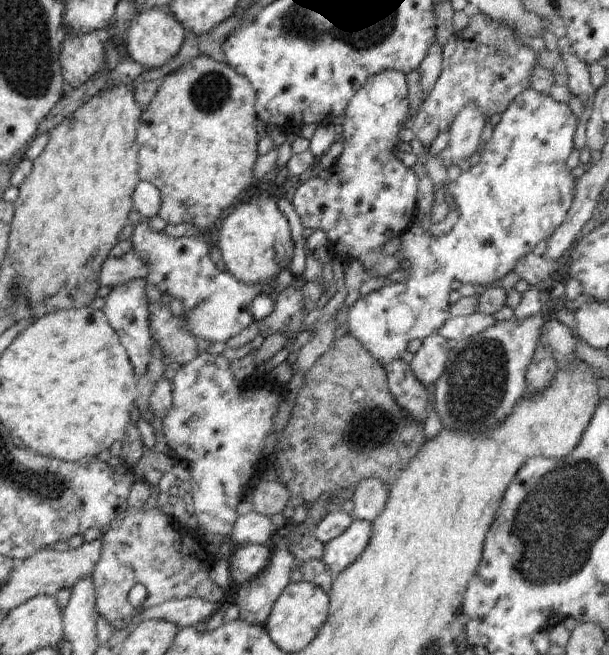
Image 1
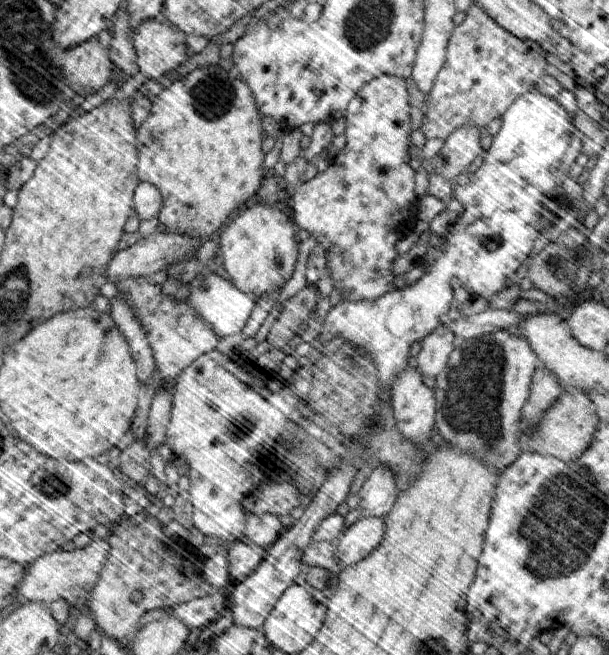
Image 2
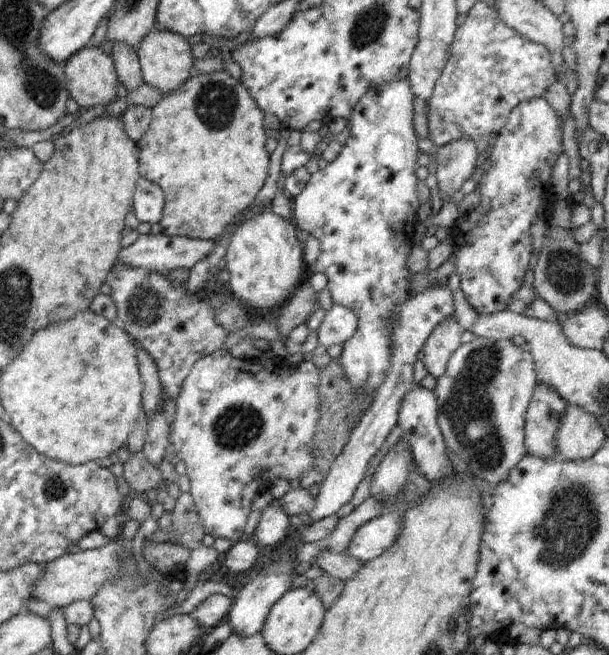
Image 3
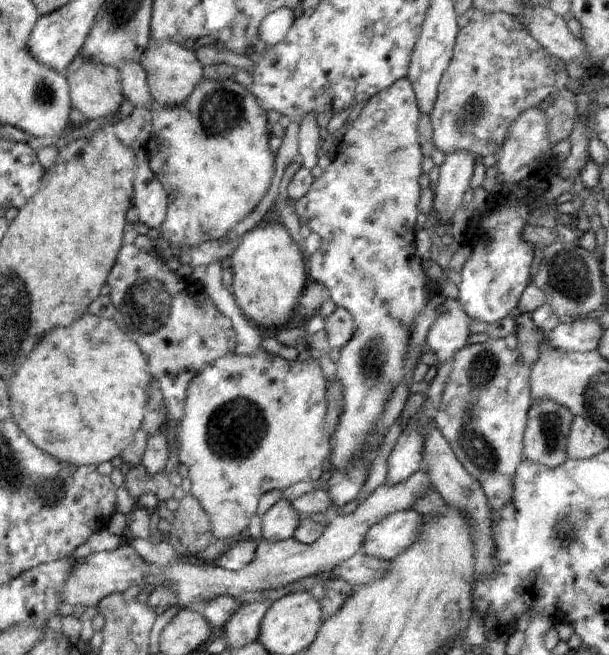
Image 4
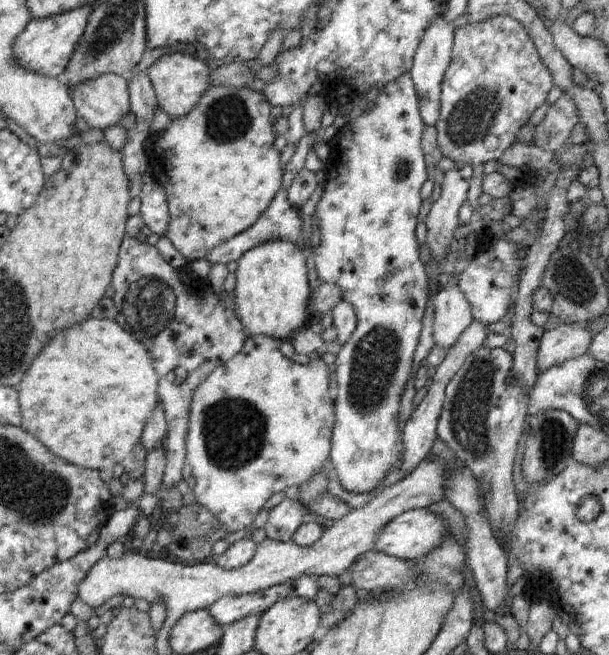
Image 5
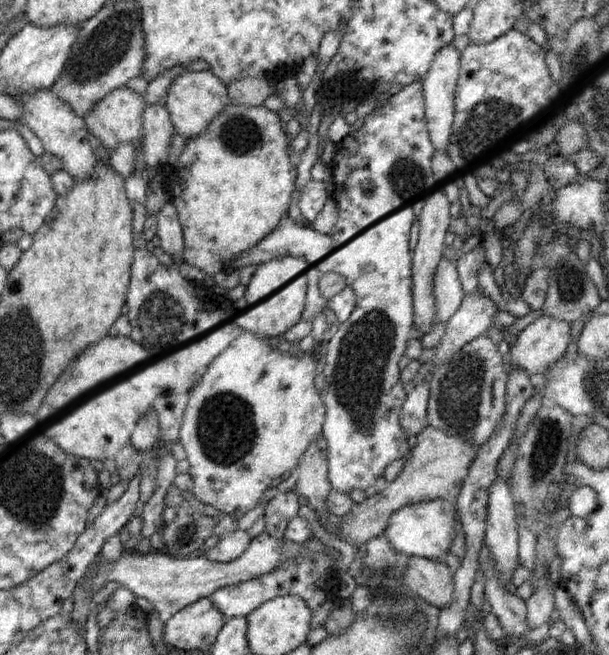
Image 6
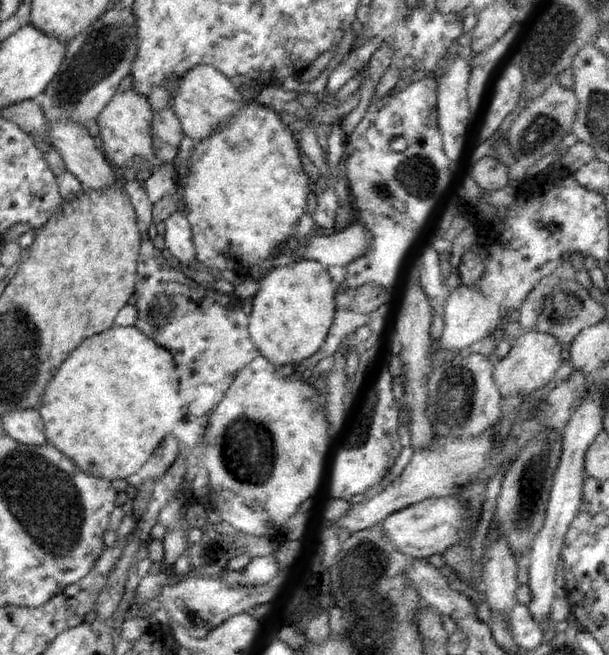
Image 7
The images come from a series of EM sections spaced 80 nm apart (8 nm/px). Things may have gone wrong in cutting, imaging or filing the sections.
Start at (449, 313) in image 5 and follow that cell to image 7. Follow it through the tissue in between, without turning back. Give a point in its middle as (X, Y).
(434, 287)

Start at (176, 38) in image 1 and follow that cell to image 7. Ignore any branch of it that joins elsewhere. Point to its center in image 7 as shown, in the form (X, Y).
(206, 99)

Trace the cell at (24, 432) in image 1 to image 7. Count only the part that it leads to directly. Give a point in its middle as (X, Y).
(113, 402)

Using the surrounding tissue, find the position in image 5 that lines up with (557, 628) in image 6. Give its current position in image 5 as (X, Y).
(560, 633)

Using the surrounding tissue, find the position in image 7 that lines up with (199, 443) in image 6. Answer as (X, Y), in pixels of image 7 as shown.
(219, 459)

